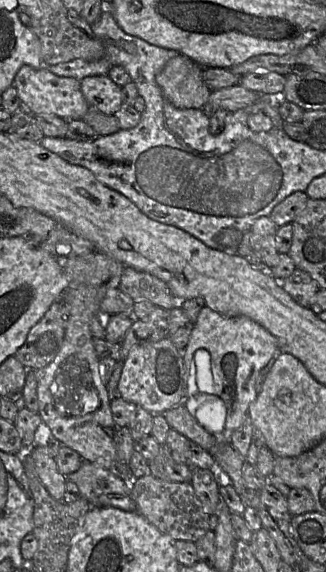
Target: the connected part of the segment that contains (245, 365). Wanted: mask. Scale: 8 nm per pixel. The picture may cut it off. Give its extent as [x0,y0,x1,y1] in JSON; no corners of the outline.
[182,306,279,444]

